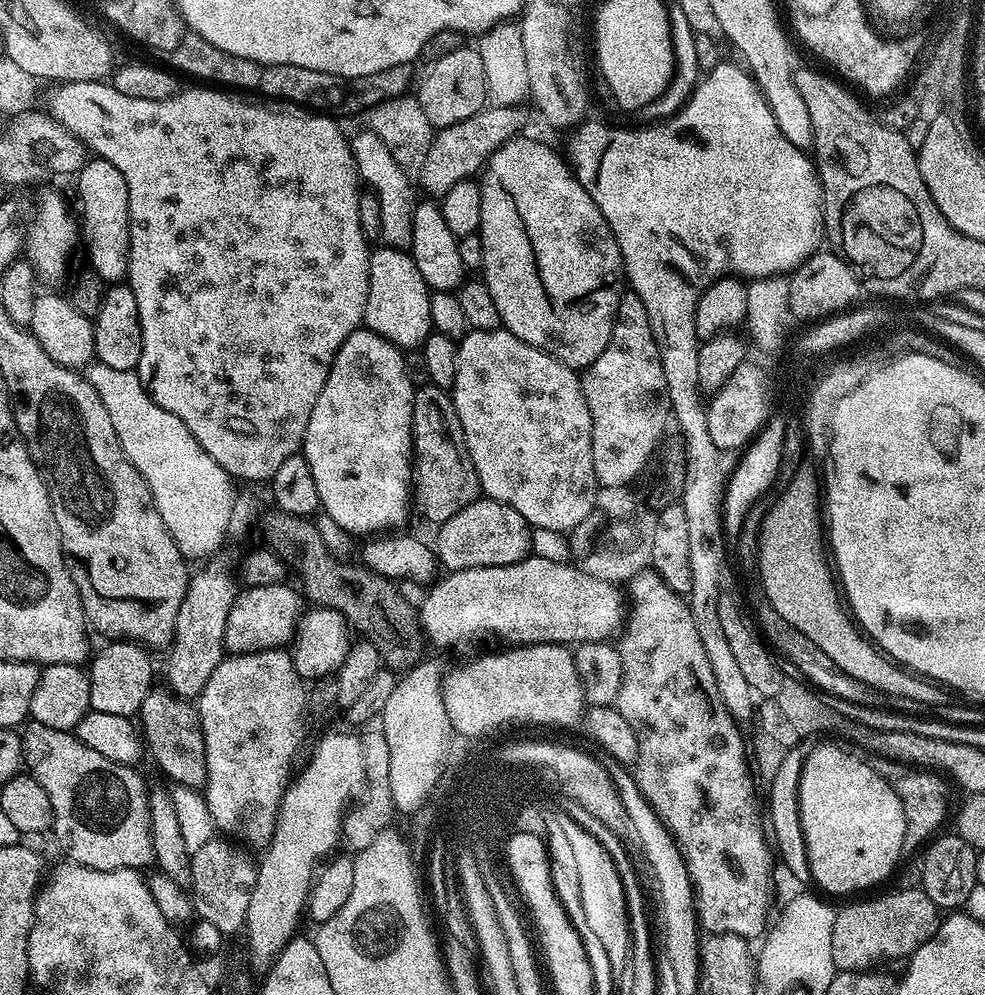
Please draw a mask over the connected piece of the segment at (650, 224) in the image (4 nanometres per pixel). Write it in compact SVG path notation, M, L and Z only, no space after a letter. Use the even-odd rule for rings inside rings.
M727 62L717 64L697 83L696 90L692 93L687 104L675 116L669 116L666 120L647 126L631 126L632 128L607 128L604 124L581 123L571 133L571 136L573 135L572 141L568 144L569 153L567 152L574 165L578 182L588 191L590 198L594 198L594 206L598 206L598 210L602 210L602 218L606 218L606 222L618 242L618 250L622 254L622 262L624 263L627 287L634 294L638 294L638 298L642 298L642 306L646 310L646 318L650 318L650 330L654 334L654 342L658 346L658 354L662 358L662 374L666 374L670 412L675 422L677 420L680 423L678 432L679 435L683 436L686 446L686 478L682 481L684 493L678 496L678 500L686 510L686 523L688 523L688 533L690 534L690 578L692 579L692 585L686 593L686 599L690 618L694 618L694 630L698 630L698 638L712 638L712 634L720 634L722 630L722 621L718 618L718 598L722 591L720 571L724 568L724 540L726 541L722 511L726 487L726 468L724 472L724 464L720 461L722 450L718 446L714 446L714 442L710 438L710 426L708 425L708 413L705 405L702 402L700 404L698 400L698 396L700 397L699 350L696 327L694 326L698 298L715 280L723 280L726 276L761 280L764 276L782 276L791 273L807 256L812 255L821 247L820 239L823 241L826 236L824 193L820 190L820 178L816 175L815 163L810 159L809 153L805 149L796 148L783 136L763 93L757 88L756 81L739 63L737 64L727 64Z

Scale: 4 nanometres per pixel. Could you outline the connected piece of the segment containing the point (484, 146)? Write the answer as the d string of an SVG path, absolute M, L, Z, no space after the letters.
M487 105L470 118L463 119L462 122L439 129L433 135L424 161L418 169L419 191L423 195L425 192L428 195L425 197L428 198L443 198L446 190L450 190L450 186L475 177L497 148L524 130L523 127L528 122L528 114L525 110L526 108L521 105L514 107Z

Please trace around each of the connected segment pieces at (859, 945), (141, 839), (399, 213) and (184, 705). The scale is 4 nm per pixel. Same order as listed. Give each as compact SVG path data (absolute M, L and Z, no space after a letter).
M896 888L892 892L884 892L873 900L860 900L857 904L848 904L837 911L834 918L834 934L830 934L830 954L834 958L834 966L842 972L867 972L875 969L876 964L884 964L887 960L900 960L911 957L938 930L942 919L941 909L924 892L923 888Z
M33 719L23 725L22 739L24 764L38 786L42 786L42 790L46 790L46 795L50 797L51 831L56 832L56 840L71 863L94 870L144 870L147 864L153 863L155 852L151 840L150 788L144 785L135 767L110 762L110 758L102 758L102 754L90 750L90 746L82 743L72 732L54 730Z
M363 130L351 137L352 157L361 181L372 186L371 191L378 198L378 206L382 214L382 230L380 240L387 247L411 249L414 238L414 210L418 203L418 192L406 169L394 160L394 155L386 148L381 138L369 130Z
M164 686L153 687L138 710L138 727L147 755L172 779L173 785L203 789L206 776L206 746L199 707L191 699L176 695Z

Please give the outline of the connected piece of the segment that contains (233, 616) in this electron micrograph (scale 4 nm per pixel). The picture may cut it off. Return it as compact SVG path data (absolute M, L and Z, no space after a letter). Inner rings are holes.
M287 583L270 586L245 587L230 606L224 631L224 647L229 653L261 652L267 648L284 648L295 637L296 626L300 623L302 596L299 591L287 588Z

